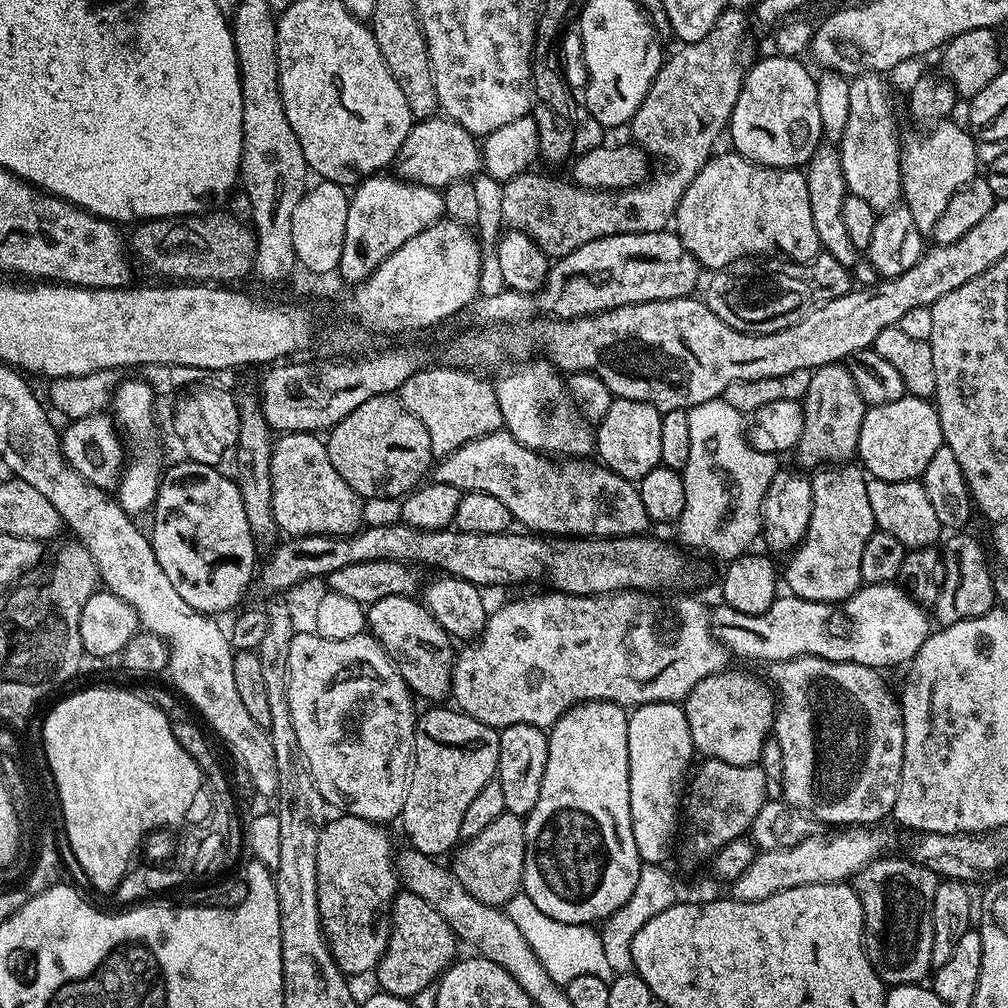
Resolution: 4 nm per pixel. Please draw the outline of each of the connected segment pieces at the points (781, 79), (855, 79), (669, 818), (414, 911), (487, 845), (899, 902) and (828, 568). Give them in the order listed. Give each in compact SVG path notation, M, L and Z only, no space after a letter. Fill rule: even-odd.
M771 54L765 60L760 60L749 67L742 90L738 94L738 102L732 111L730 121L731 147L739 155L745 156L755 164L764 164L767 168L803 169L814 150L822 143L822 117L818 115L818 90L816 76L808 73L803 59L795 56Z
M867 72L865 76L853 76L850 80L850 115L846 118L846 130L838 142L842 174L851 195L862 198L877 214L897 207L901 203L900 190L900 149L901 141L896 141L896 120L892 117L892 100L888 97L888 88L884 85L883 75Z
M676 702L633 707L628 718L628 749L630 818L634 830L634 846L638 846L638 854L643 863L664 864L672 848L672 839L676 832L678 836L682 824L682 797L693 767L694 749L683 707Z
M400 890L392 902L390 909L392 933L388 935L388 945L384 957L374 969L374 977L379 991L389 992L395 996L414 998L422 990L432 988L457 959L456 944L458 937L452 932L452 927L418 894Z
M504 811L482 834L473 840L463 841L455 849L450 861L452 872L483 904L507 906L510 898L514 898L521 891L524 883L524 859L526 858L526 834L524 820L519 816Z
M885 854L879 860L871 860L854 878L854 887L862 902L864 915L864 952L885 985L918 984L933 971L930 946L934 942L932 911L938 878L929 868L913 864L911 859L899 860L892 855Z
M852 462L839 466L824 466L811 477L814 506L810 514L808 529L804 539L796 545L787 557L788 565L782 568L782 580L788 583L787 591L793 596L814 602L838 602L850 598L850 594L862 587L862 550L870 534L877 531L874 510L870 510L870 498L866 498L868 480L863 467Z

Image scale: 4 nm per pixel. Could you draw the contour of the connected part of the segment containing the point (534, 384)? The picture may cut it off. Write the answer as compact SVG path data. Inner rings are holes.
M546 358L532 360L496 378L493 388L505 429L522 445L547 456L586 458L595 449L595 431L570 398L559 369Z

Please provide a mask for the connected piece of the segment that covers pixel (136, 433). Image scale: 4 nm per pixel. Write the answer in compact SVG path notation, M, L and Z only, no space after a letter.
M121 379L111 396L110 412L123 439L126 463L119 477L118 503L123 512L133 518L151 513L158 494L162 463L160 464L160 428L156 425L156 403L158 397L144 380Z

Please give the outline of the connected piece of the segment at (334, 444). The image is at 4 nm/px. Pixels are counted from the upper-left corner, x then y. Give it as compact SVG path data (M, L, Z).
M395 395L375 396L362 402L358 410L346 414L342 422L330 429L326 443L334 470L338 470L356 495L365 501L407 496L429 475L434 464L426 426L422 426Z

